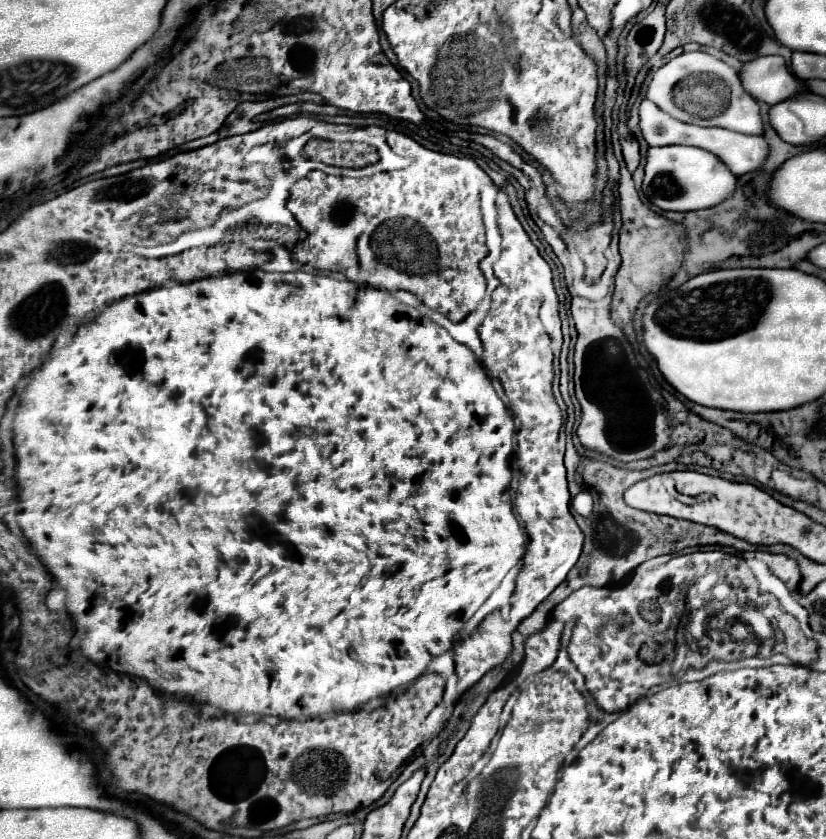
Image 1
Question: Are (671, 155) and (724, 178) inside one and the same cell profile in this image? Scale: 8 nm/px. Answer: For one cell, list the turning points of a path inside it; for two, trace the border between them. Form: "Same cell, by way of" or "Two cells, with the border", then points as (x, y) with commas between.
Same cell, by way of (694, 172)

